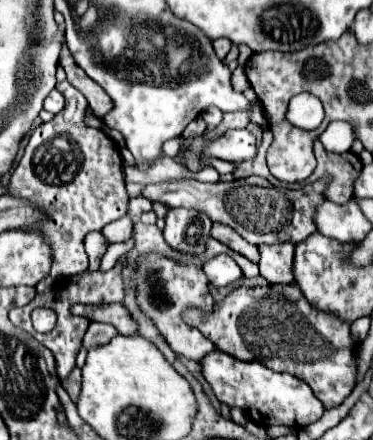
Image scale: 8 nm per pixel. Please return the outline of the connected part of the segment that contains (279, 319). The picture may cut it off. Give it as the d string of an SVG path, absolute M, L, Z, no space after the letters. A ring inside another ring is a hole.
M296 284L238 288L210 314L188 310L186 322L198 328L212 344L238 360L256 360L270 370L288 372L304 380L324 408L336 408L356 384L356 350L350 324L314 308Z

